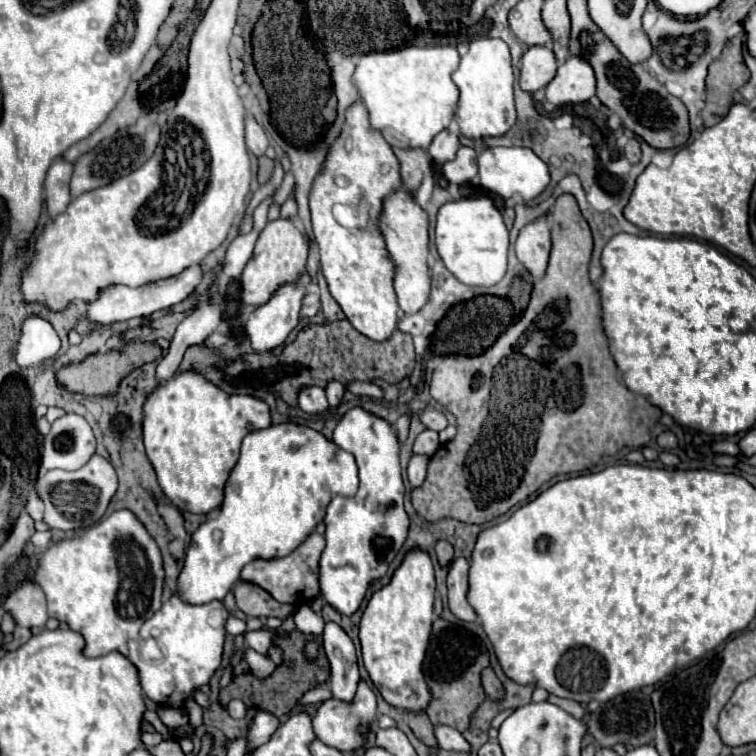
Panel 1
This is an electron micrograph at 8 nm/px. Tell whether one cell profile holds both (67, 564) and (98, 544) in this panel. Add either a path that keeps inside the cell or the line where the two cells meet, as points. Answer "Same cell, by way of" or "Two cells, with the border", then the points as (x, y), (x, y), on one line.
Same cell, by way of (75, 543)

